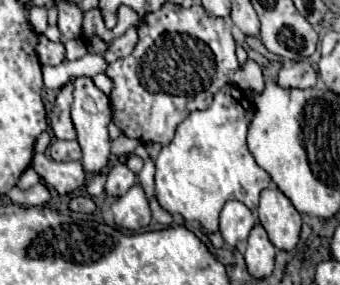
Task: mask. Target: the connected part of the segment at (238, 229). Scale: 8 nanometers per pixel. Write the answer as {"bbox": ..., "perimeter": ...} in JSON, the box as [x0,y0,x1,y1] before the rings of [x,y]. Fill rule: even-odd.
{"bbox":[219,200,257,246],"perimeter":[[[239,200],[227,202],[221,210],[219,232],[229,246],[237,246],[237,242],[247,240],[247,232],[257,224],[253,212]]]}

